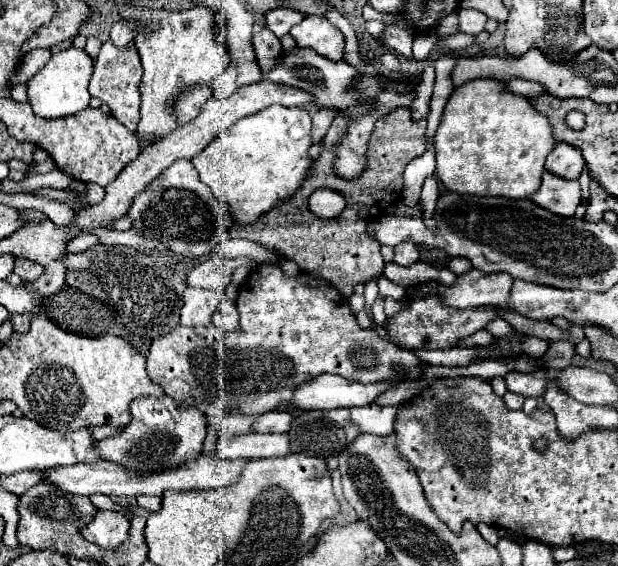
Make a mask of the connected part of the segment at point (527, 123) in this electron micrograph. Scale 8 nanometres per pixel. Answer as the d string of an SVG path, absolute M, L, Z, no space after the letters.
M475 79L457 87L445 105L439 129L435 133L435 157L437 157L435 177L447 191L459 195L527 199L537 191L537 187L541 187L541 175L545 171L543 163L553 145L555 139L551 135L549 119L537 113L529 105L527 97L505 91L503 81Z

